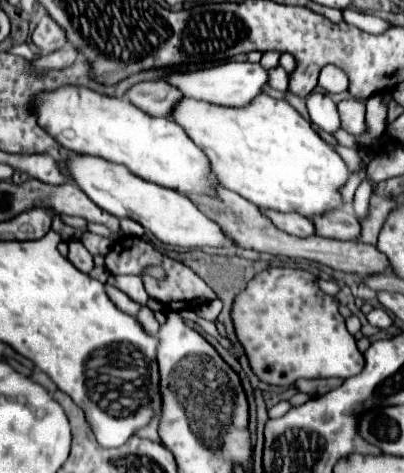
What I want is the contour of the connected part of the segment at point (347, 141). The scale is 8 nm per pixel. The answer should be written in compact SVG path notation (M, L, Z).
M373 95L367 99L367 131L359 137L351 135L351 133L345 133L343 129L339 133L335 133L333 137L341 143L341 145L347 145L347 147L353 147L353 149L363 149L363 147L369 147L375 139L379 139L383 133L385 133L385 115L387 115L387 107L383 105L381 101L381 95Z

